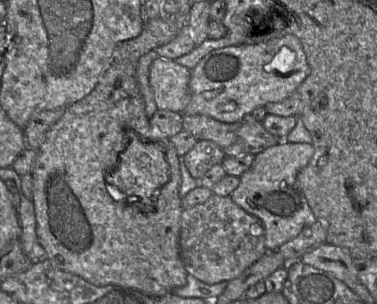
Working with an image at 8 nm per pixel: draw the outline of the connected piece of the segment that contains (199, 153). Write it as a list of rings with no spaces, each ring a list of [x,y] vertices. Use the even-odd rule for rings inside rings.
[[[199,140],[181,161],[194,179],[200,179],[212,166],[225,158],[222,149],[213,141]]]

